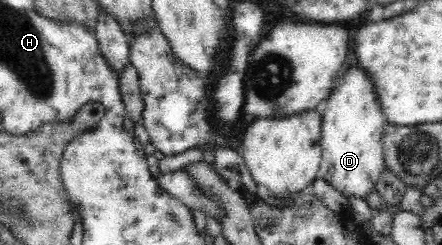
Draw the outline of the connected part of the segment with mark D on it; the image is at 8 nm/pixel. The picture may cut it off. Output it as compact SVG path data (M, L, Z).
M351 66L345 74L345 82L326 98L326 110L321 119L322 159L318 177L348 199L351 196L365 199L375 190L379 176L386 169L382 147L386 121L372 77L364 69Z

